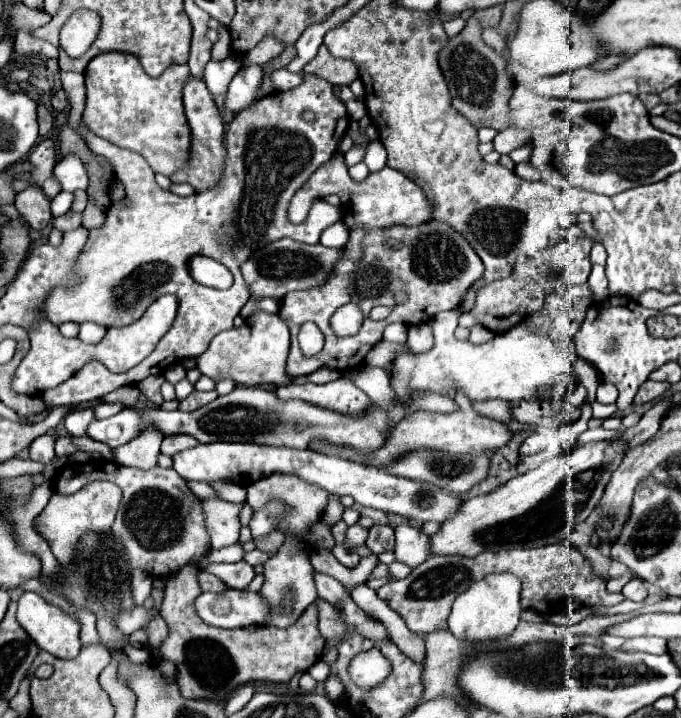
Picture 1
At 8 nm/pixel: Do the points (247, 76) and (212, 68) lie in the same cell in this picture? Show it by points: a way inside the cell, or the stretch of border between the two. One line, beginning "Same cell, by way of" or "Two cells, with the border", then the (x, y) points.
Two cells, with the border (226, 109), (225, 100), (227, 99), (228, 85), (235, 77), (235, 74), (241, 69), (242, 63), (244, 63)

